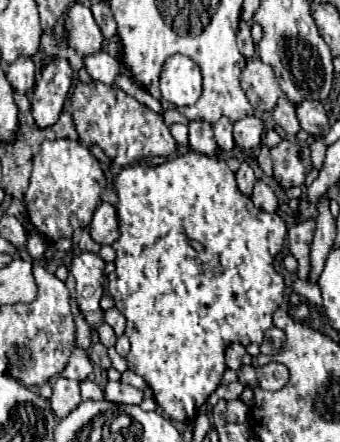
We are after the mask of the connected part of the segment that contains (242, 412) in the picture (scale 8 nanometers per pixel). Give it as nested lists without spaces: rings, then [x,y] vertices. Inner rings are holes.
[[[232,399],[228,401],[226,407],[226,419],[232,423],[244,423],[248,419],[248,407],[240,401],[240,399]]]

